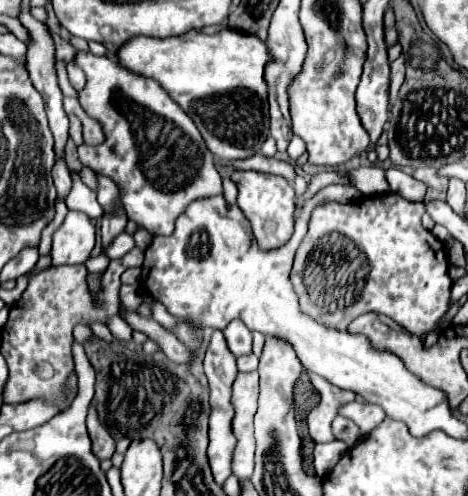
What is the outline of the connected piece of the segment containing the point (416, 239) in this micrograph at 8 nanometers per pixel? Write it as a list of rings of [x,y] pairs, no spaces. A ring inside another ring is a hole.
[[[394,192],[362,198],[352,204],[324,202],[316,206],[310,214],[308,234],[296,251],[290,274],[302,312],[328,328],[340,330],[346,330],[348,324],[360,314],[378,312],[392,318],[416,336],[434,332],[442,314],[448,310],[452,280],[448,278],[448,256],[444,244],[422,226],[422,214],[422,202],[404,200]],[[342,238],[348,238],[354,244],[342,244]]]

